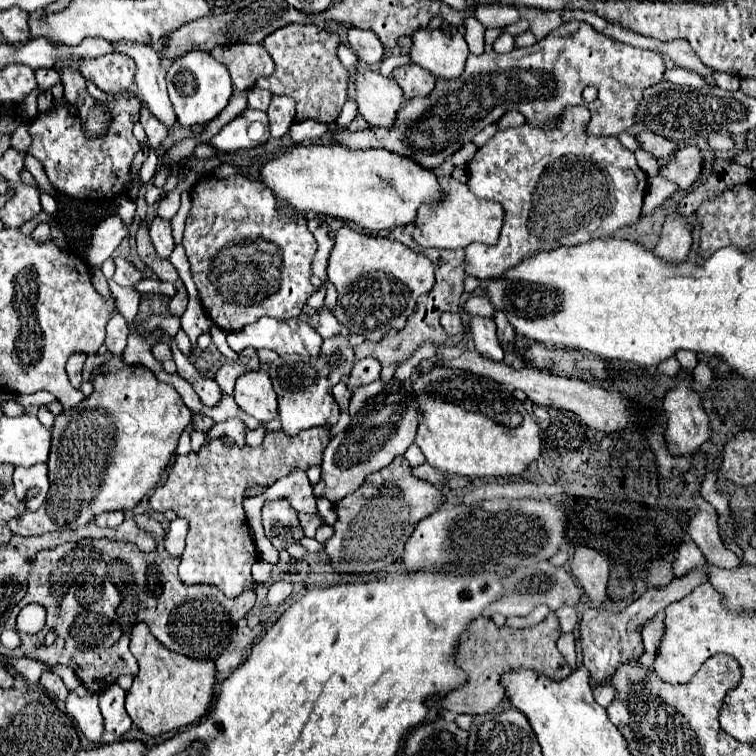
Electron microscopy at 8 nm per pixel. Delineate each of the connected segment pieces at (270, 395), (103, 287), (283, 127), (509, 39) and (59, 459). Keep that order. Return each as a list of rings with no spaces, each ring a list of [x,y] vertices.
[[[249,371],[235,383],[235,403],[259,423],[269,423],[277,417],[277,395],[265,371]]]
[[[97,269],[91,275],[92,284],[95,285],[95,289],[101,293],[101,295],[105,295],[107,299],[111,299],[111,293],[109,293],[109,287],[107,287],[107,279],[103,277],[102,272]]]
[[[273,97],[267,109],[271,135],[285,135],[295,121],[295,101],[291,97]]]
[[[503,33],[495,43],[493,43],[493,51],[495,53],[507,53],[513,49],[513,35]]]
[[[121,359],[109,361],[111,373],[99,375],[93,385],[93,395],[79,407],[69,409],[55,417],[53,443],[49,455],[49,481],[51,489],[45,503],[35,513],[23,513],[9,521],[9,529],[21,537],[43,535],[49,531],[79,529],[105,511],[131,511],[161,479],[167,467],[179,435],[191,421],[191,411],[183,403],[181,395],[167,383],[161,383],[149,369],[131,367]]]

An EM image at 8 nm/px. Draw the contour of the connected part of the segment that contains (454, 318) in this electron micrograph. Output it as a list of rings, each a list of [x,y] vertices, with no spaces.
[[[443,313],[441,315],[441,325],[449,335],[457,335],[457,333],[465,333],[465,327],[459,319],[457,313]]]

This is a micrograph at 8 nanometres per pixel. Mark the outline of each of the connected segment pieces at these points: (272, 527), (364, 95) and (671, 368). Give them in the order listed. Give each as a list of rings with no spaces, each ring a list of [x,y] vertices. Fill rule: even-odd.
[[[285,499],[265,501],[261,509],[261,523],[267,539],[273,543],[277,551],[287,549],[303,537],[303,531],[299,531],[297,513]]]
[[[363,69],[363,71],[355,71],[353,81],[355,81],[355,101],[357,101],[359,115],[369,125],[375,125],[375,127],[391,127],[391,123],[395,121],[397,111],[405,105],[403,91],[395,83],[395,79],[383,77],[377,71],[371,71],[371,69]]]
[[[671,357],[671,359],[663,361],[663,363],[661,363],[657,369],[659,369],[659,373],[663,373],[663,375],[667,375],[667,377],[671,377],[671,379],[675,379],[675,377],[679,375],[679,371],[681,371],[679,361],[677,361],[675,357]]]

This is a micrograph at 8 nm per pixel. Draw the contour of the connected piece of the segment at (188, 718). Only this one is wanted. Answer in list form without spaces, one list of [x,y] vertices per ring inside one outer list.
[[[137,623],[131,631],[131,653],[139,663],[139,673],[133,687],[127,691],[125,709],[143,733],[161,735],[171,729],[181,729],[207,713],[215,683],[215,663],[177,655],[163,647],[145,623]]]

